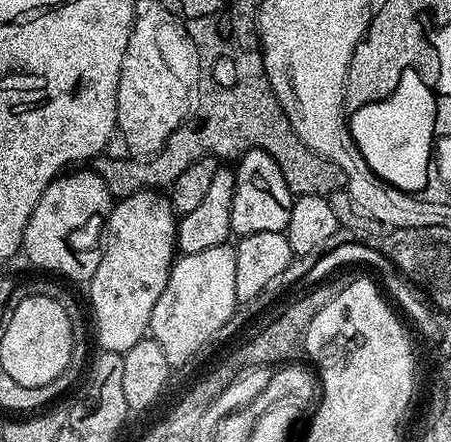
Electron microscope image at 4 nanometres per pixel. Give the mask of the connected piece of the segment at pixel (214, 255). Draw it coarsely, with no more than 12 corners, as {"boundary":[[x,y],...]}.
{"boundary":[[235,246],[173,262],[148,326],[169,368],[237,309]]}

